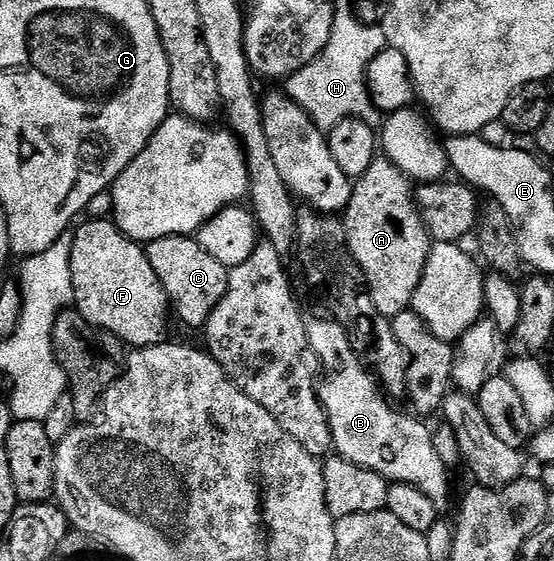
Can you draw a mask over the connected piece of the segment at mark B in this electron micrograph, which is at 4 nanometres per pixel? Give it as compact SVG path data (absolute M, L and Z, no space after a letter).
M325 318L310 321L307 329L309 349L315 352L319 367L317 398L329 421L336 457L351 460L351 464L359 464L359 468L371 468L371 472L379 472L390 484L398 482L419 488L437 511L445 512L449 506L451 470L439 460L439 452L435 452L433 430L425 427L420 417L408 418L393 407L396 405L386 397L369 367L354 352L347 332L339 323Z

